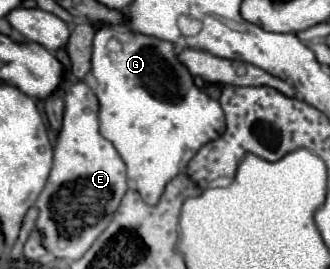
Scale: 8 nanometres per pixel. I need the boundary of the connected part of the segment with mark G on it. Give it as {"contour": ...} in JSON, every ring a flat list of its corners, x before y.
{"contour":[[101,26,93,40,91,70,84,80,88,79,97,80,94,90,101,104,101,134,109,142,113,142,115,150,121,154,127,166,127,176,135,180,137,192,149,206,155,206,159,202,169,180,185,172,189,160,197,154,197,150,221,136,225,130,225,116,219,102,211,100,193,84,189,70,179,62,175,46,171,42,137,34,123,26]]}

